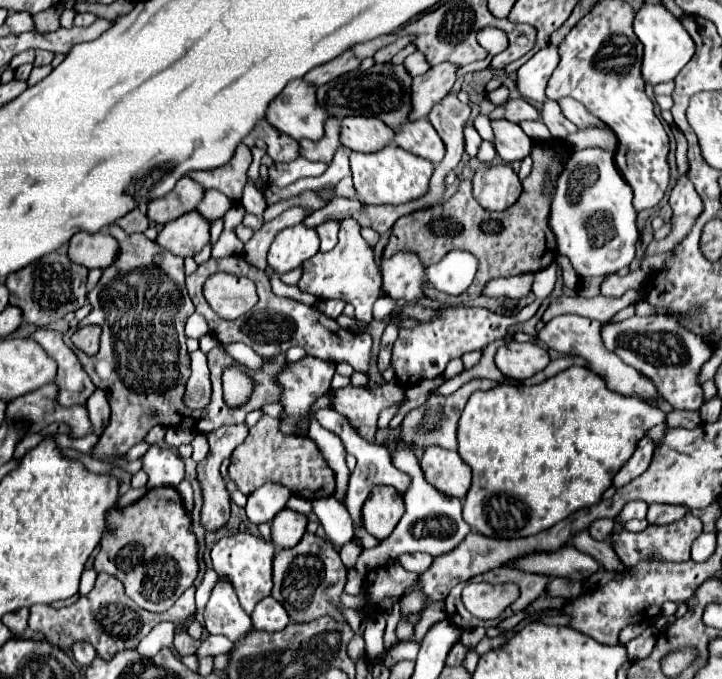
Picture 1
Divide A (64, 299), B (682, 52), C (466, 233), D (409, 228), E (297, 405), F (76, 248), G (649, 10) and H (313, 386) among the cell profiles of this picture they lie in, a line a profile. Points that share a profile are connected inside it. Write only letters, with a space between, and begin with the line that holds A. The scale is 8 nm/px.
A
B G
C D
E H
F

